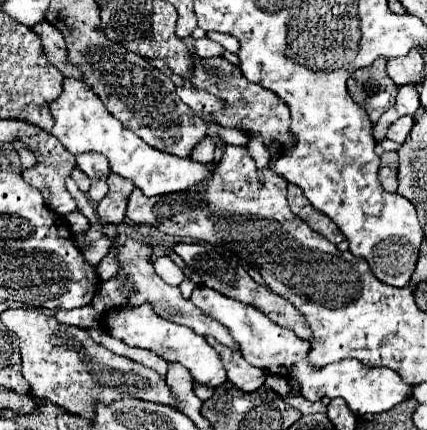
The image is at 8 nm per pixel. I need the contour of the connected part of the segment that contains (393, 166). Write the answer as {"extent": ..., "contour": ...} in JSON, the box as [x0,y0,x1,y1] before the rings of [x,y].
{"extent":[379,151,397,193],"contour":[[[395,151],[381,153],[379,181],[385,187],[385,191],[397,193],[397,153]]]}

